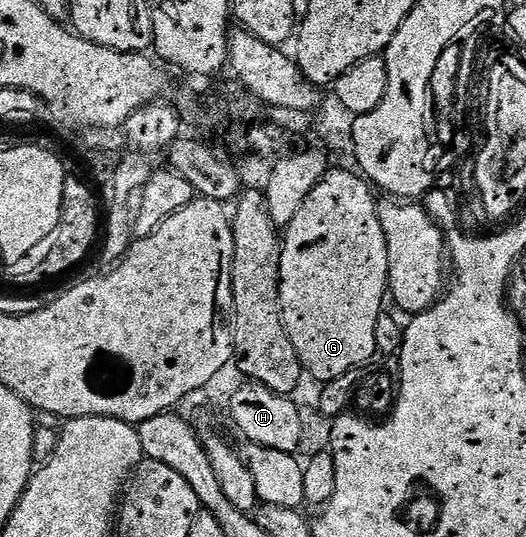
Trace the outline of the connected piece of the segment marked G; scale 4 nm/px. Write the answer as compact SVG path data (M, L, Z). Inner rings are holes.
M336 167L329 170L320 179L318 186L310 190L310 198L306 198L306 202L302 202L302 210L294 214L294 222L290 222L282 232L282 262L280 263L282 322L286 326L286 334L290 334L290 342L294 342L294 350L298 350L298 358L302 362L305 373L309 377L313 376L314 379L320 380L319 382L342 378L347 371L363 369L369 363L367 360L376 352L378 318L385 311L384 300L386 304L388 296L388 251L386 250L386 234L382 232L382 222L378 222L378 210L376 209L378 200L377 197L372 197L373 189L369 181L363 175L352 172L343 172L342 169Z

